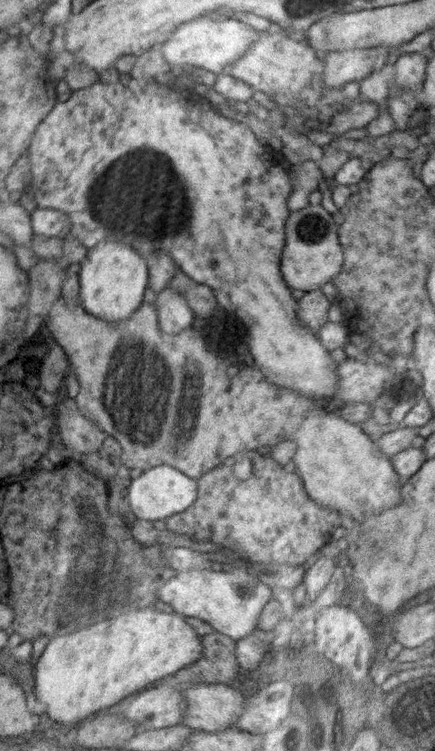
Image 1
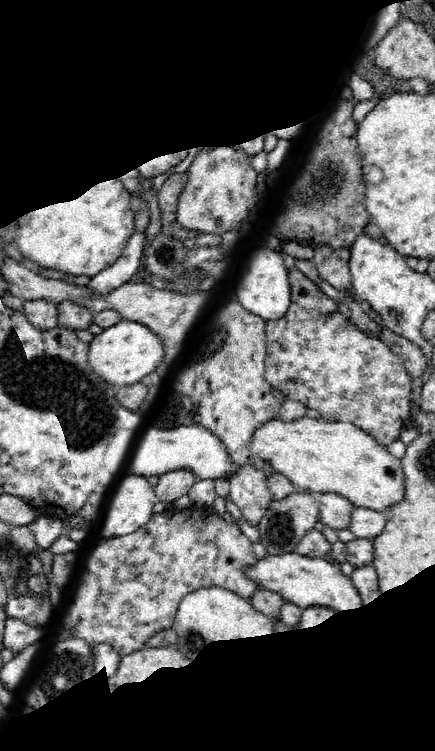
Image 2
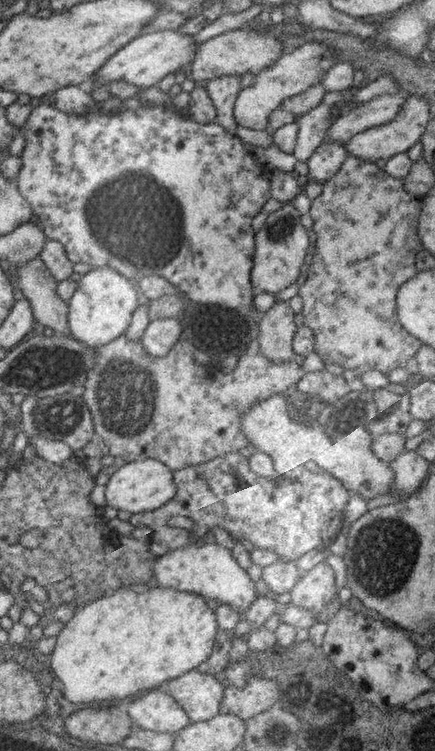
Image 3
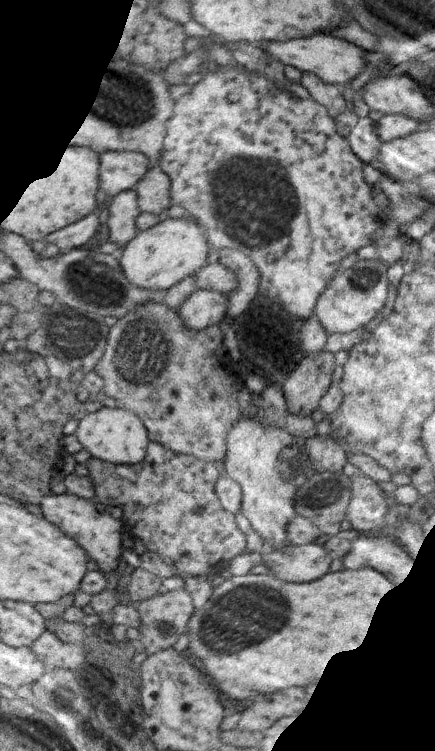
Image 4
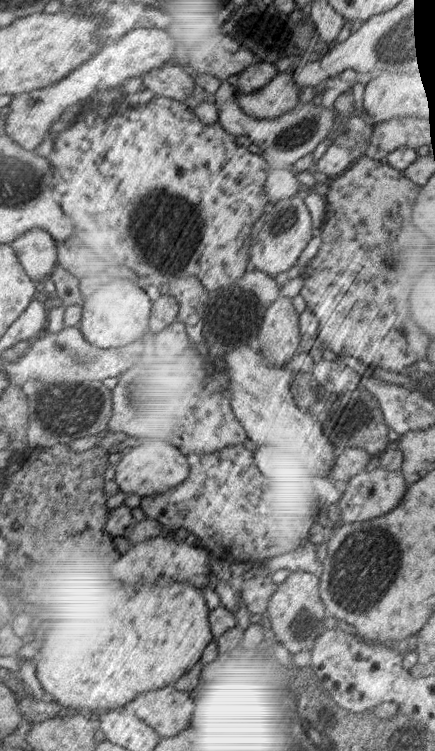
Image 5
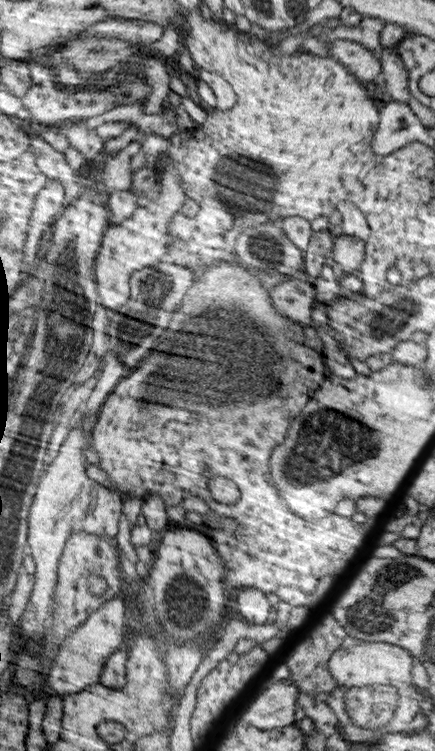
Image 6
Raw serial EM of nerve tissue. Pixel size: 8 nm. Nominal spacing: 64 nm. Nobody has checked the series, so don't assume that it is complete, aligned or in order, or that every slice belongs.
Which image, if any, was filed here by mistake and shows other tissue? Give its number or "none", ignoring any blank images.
6

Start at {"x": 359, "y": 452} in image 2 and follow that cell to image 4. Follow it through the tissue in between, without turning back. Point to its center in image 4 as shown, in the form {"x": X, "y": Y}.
{"x": 269, "y": 499}

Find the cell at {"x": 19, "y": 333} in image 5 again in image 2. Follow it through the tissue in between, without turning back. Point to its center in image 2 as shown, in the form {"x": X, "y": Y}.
{"x": 109, "y": 281}

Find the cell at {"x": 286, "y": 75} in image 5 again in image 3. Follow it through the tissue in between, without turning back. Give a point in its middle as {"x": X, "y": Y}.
{"x": 295, "y": 74}

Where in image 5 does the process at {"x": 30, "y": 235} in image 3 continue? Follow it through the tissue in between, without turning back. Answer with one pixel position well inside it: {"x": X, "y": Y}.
{"x": 38, "y": 250}

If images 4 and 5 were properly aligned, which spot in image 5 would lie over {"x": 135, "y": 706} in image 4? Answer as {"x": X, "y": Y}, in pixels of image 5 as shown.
{"x": 323, "y": 695}

